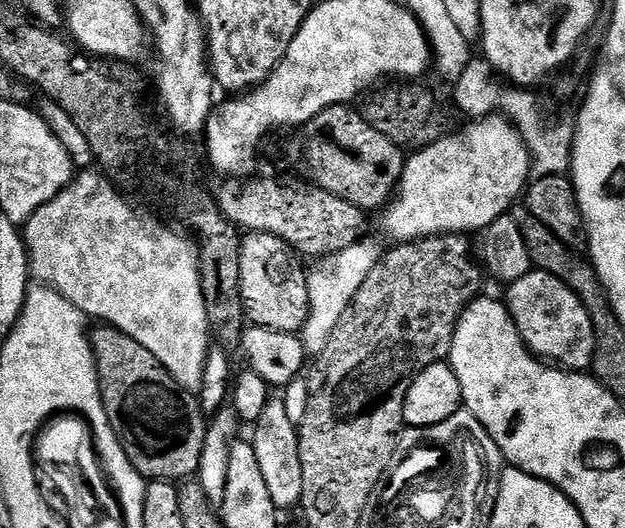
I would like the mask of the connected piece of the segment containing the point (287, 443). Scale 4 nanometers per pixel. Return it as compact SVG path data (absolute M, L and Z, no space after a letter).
M271 397L268 398L261 417L253 425L253 431L257 465L261 465L261 477L265 477L265 486L269 489L269 497L273 497L273 505L280 512L287 511L290 507L298 508L303 502L303 474L296 420L291 420L291 415L281 400Z

